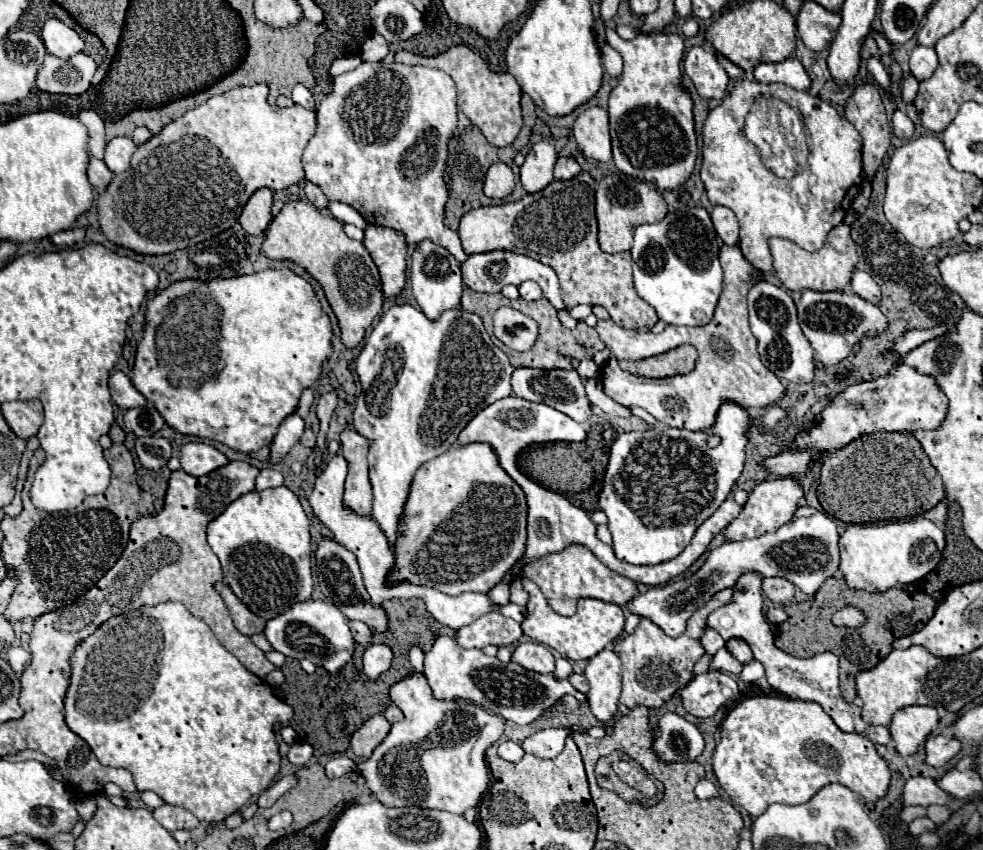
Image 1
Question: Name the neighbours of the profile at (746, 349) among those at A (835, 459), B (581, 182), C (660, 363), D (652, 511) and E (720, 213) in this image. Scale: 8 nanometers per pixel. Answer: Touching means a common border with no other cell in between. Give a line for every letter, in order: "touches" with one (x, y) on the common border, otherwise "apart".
A: apart
B: touches (628, 328)
C: touches (658, 355)
D: touches (714, 418)
E: touches (729, 245)

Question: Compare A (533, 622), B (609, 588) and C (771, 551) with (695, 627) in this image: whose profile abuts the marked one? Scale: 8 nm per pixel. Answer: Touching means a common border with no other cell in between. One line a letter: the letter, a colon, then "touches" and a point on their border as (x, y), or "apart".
A: touches (616, 639)
B: apart
C: touches (689, 618)

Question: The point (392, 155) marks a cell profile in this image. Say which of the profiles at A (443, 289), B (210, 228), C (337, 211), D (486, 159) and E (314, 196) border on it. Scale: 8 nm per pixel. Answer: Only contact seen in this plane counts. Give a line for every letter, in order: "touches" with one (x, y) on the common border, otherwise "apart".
A: touches (443, 247)
B: touches (308, 143)
C: touches (353, 207)
D: touches (448, 188)
E: touches (320, 188)

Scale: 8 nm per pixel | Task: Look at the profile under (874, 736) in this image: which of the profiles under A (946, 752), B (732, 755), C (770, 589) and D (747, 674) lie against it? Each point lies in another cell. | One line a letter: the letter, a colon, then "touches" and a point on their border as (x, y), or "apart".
A: apart
B: touches (827, 713)
C: touches (761, 588)
D: touches (762, 665)

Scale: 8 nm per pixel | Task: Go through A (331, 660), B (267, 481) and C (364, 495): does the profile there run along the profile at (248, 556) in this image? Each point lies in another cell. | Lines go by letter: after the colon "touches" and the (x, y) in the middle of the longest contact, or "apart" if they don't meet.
A: touches (287, 608)
B: touches (267, 488)
C: apart

